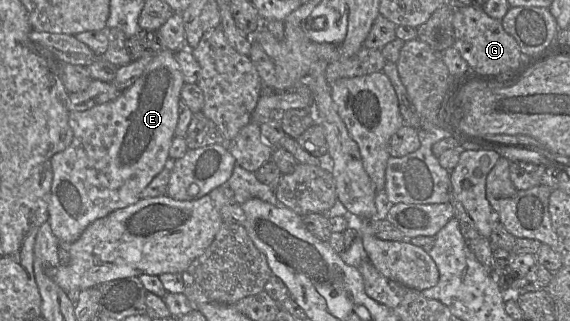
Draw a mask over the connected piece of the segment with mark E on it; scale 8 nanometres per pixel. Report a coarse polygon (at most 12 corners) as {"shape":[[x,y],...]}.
{"shape":[[163,49],[115,100],[69,113],[48,221],[67,246],[171,164],[180,93]]}

